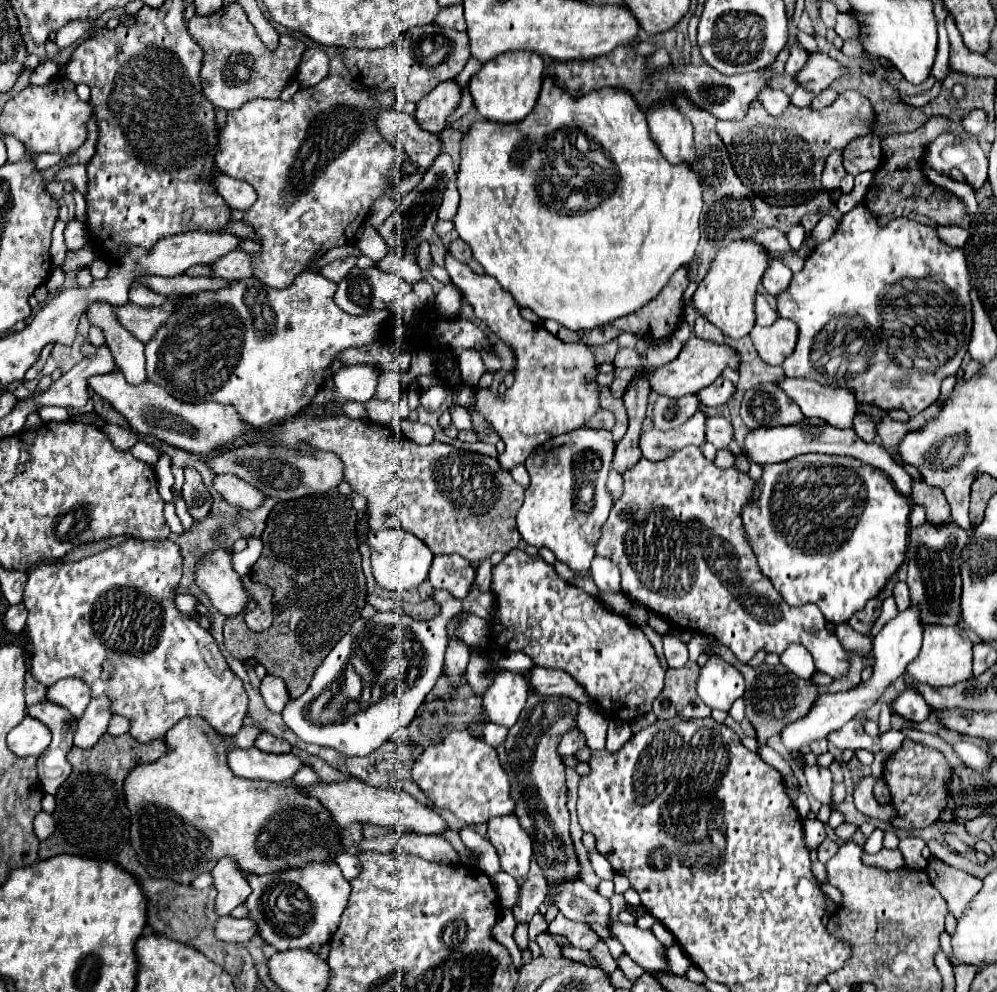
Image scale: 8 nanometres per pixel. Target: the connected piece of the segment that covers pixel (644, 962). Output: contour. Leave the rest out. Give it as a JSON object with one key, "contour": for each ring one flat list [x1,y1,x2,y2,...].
{"contour":[[611,921,609,929,613,937,621,941,625,953,647,973,669,973,665,947,655,939,651,931,643,931,637,925,623,925,619,921]]}

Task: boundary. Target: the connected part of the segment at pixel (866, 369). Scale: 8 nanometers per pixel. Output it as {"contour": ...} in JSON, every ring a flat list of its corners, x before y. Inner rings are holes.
{"contour":[[857,203,845,213,831,239,817,245,807,257,803,271,793,275,789,289,777,297,779,315,799,325,797,347,783,363,783,371,787,377,815,379,825,387,853,387,863,403,885,411,903,409,915,417,939,397,943,379,957,375,961,367,973,329,969,295,965,255,943,243,935,227,905,217,879,225,867,207]]}

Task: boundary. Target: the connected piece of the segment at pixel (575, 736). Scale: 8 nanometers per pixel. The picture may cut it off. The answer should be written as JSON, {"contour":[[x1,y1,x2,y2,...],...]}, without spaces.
{"contour":[[577,729,567,732,561,738,558,745,558,753,561,757,573,757,577,751,585,747,585,735]]}

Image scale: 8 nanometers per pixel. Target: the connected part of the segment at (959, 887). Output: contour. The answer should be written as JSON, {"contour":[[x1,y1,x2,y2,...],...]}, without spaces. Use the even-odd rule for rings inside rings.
{"contour":[[943,861,927,865,927,873,931,877,931,883,947,901,949,913,959,921,963,917,963,911,967,911,971,899,979,893,981,881,971,873,955,869]]}

